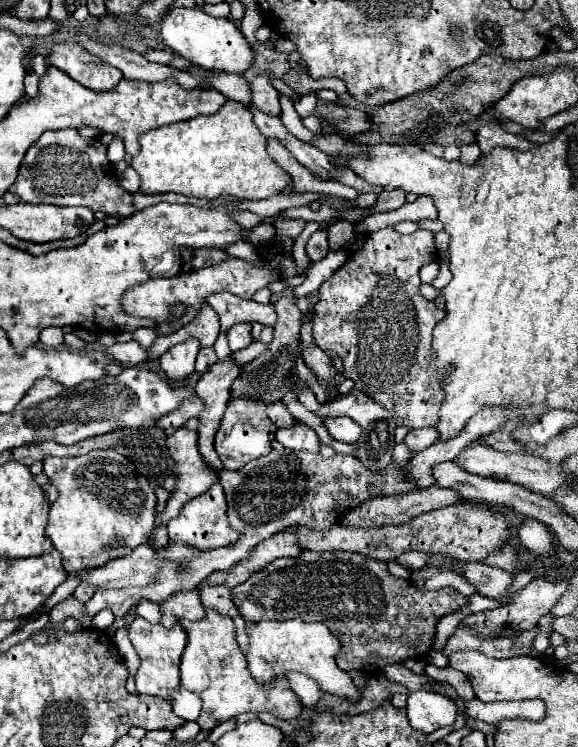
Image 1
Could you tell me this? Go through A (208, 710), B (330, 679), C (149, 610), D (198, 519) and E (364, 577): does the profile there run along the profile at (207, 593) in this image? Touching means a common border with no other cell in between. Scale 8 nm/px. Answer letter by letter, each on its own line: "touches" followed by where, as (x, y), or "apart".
A: touches (233, 624)
B: touches (246, 635)
C: apart
D: apart
E: touches (236, 606)

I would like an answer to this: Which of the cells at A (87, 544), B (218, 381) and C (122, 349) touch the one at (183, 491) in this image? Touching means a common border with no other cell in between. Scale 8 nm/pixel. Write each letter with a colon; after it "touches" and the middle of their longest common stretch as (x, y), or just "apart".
A: touches (153, 529)
B: touches (201, 454)
C: apart

